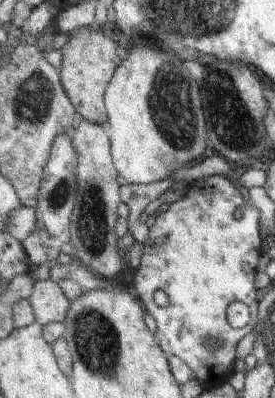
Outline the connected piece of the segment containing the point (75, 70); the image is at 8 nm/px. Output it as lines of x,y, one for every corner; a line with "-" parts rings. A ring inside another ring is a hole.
79,28
78,32
67,33
67,42
60,48
62,63
59,68
63,86
72,102
77,115
95,124
107,124
109,115
106,113
105,94
107,86
114,78
115,70
121,65
117,54
117,44
103,32
90,28

